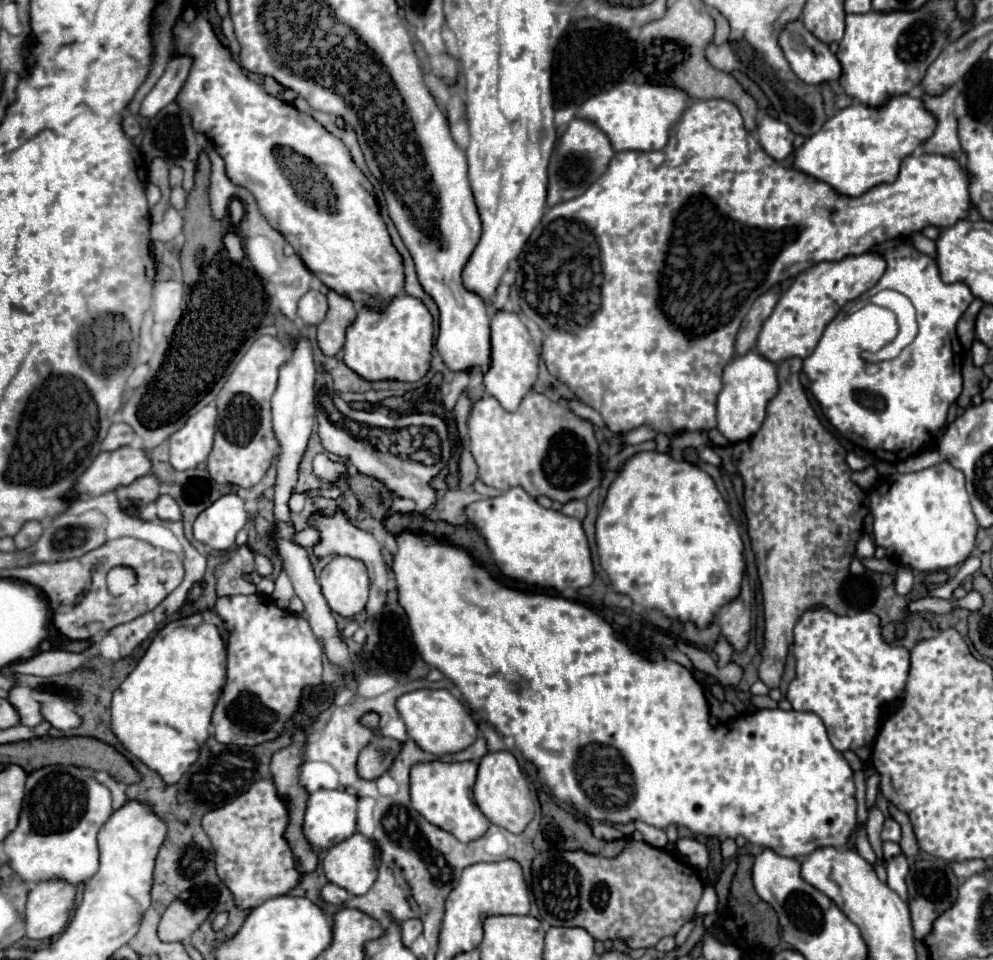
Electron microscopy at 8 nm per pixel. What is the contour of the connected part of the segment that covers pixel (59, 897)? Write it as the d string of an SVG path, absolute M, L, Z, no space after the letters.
M60 880L32 886L26 900L26 936L44 940L60 934L74 908L74 896L76 886L60 884Z

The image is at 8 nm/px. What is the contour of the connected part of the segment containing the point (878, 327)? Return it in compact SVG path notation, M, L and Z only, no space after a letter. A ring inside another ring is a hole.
M888 240L870 252L878 252L886 260L884 276L874 288L860 296L864 306L858 312L846 316L846 310L842 310L826 326L816 350L804 360L804 372L822 414L838 432L874 458L896 464L918 454L936 432L946 426L948 408L962 392L962 348L956 322L974 296L964 282L944 284L934 258L918 252L910 242ZM886 288L898 290L912 300L920 330L916 340L906 346L898 358L880 362L880 372L866 374L866 362L860 358L860 352L880 350L898 332L894 314L868 302L870 296ZM910 358L914 364L904 366Z

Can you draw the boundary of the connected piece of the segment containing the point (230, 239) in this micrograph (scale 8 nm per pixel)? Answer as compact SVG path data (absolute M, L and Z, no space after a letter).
M230 232L230 234L224 236L224 246L226 246L226 250L228 250L228 254L230 254L232 260L242 260L242 258L244 258L242 240L240 240L240 236L236 236L234 232Z

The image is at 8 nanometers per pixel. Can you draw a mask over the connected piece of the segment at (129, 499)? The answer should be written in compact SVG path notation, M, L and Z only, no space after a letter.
M146 474L128 486L120 486L116 490L116 496L124 508L146 506L160 496L160 480L154 474Z

